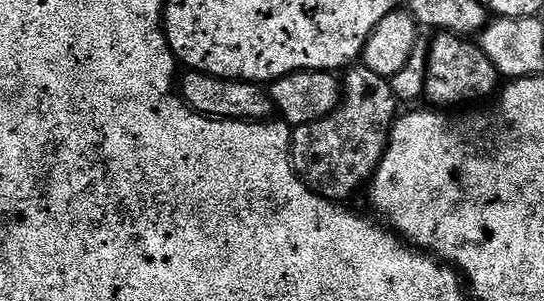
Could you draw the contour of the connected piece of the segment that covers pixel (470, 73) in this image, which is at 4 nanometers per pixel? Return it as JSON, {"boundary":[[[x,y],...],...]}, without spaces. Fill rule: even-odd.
{"boundary":[[[439,32],[434,35],[427,51],[427,75],[423,88],[423,98],[432,107],[451,108],[447,106],[463,106],[466,102],[479,102],[494,95],[500,89],[501,72],[485,56],[485,52],[474,41],[466,37]],[[496,89],[496,90],[495,90]],[[495,90],[495,91],[494,91]]]}

